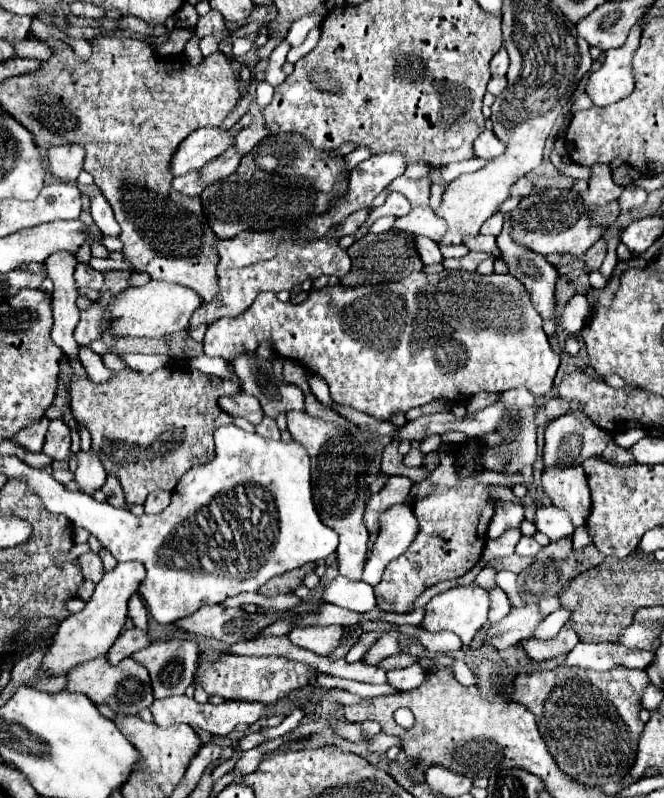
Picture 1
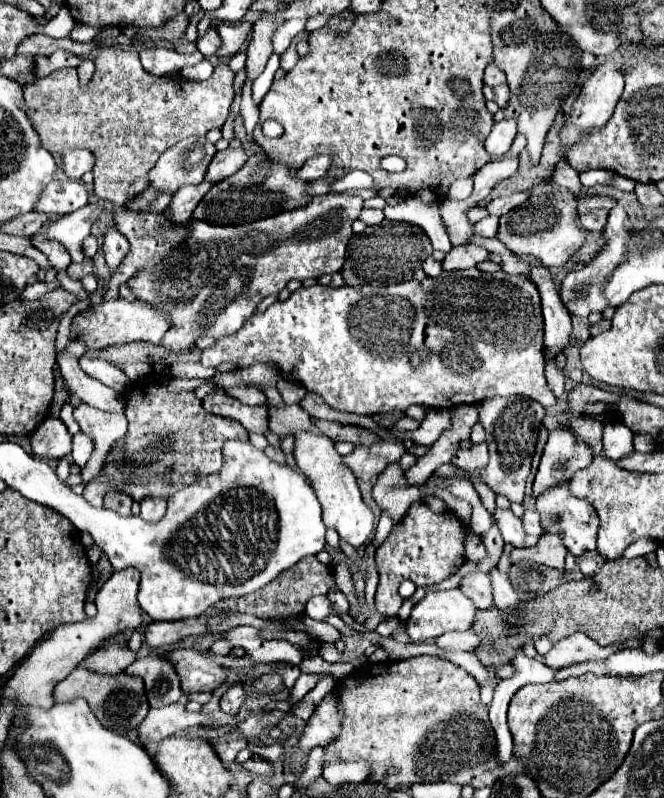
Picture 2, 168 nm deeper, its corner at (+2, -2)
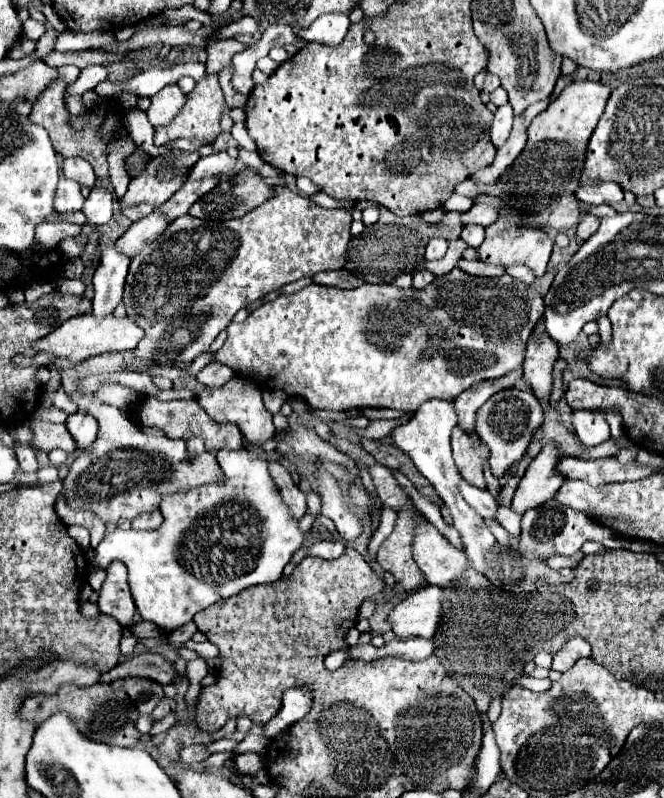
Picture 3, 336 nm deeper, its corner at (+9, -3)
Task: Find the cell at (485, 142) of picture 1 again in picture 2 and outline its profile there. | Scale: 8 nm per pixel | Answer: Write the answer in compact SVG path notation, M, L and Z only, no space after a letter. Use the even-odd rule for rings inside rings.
M514 120L496 122L492 126L492 132L488 134L488 138L484 142L484 148L492 156L504 156L510 150L514 136L516 136L516 122Z

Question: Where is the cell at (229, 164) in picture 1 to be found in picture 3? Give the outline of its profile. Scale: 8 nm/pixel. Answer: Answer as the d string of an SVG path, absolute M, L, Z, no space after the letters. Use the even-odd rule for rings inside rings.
M155 209L153 213L149 213L147 217L135 221L117 241L117 251L121 251L121 255L127 257L135 257L139 255L149 243L153 243L169 225L169 221Z

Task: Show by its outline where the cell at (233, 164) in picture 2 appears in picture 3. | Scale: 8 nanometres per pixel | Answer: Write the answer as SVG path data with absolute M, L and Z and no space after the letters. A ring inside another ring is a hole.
M209 177L209 179L201 179L201 181L187 181L173 197L169 197L159 211L169 219L177 219L181 215L187 215L189 207L205 193L209 193L215 185L219 183L219 177Z

